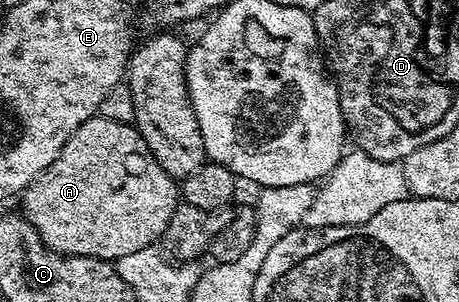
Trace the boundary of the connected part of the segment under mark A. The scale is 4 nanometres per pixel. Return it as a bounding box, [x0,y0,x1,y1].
[20,116,180,260]

